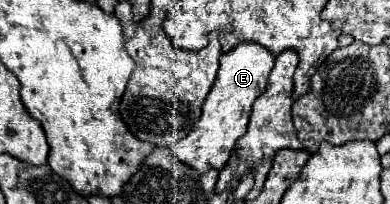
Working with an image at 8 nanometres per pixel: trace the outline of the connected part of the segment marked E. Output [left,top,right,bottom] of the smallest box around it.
[172,43,276,171]

